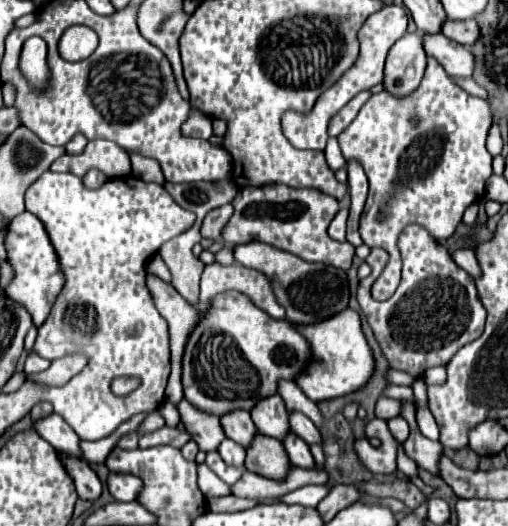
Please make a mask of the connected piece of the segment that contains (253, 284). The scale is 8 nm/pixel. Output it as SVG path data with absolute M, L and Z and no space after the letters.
M206 265L202 273L200 283L200 301L198 311L206 311L210 297L222 291L240 291L245 293L252 302L274 319L284 319L284 309L276 303L272 297L272 287L268 285L268 279L262 273L256 273L254 269L242 267L242 265L230 265L230 267L216 267Z

